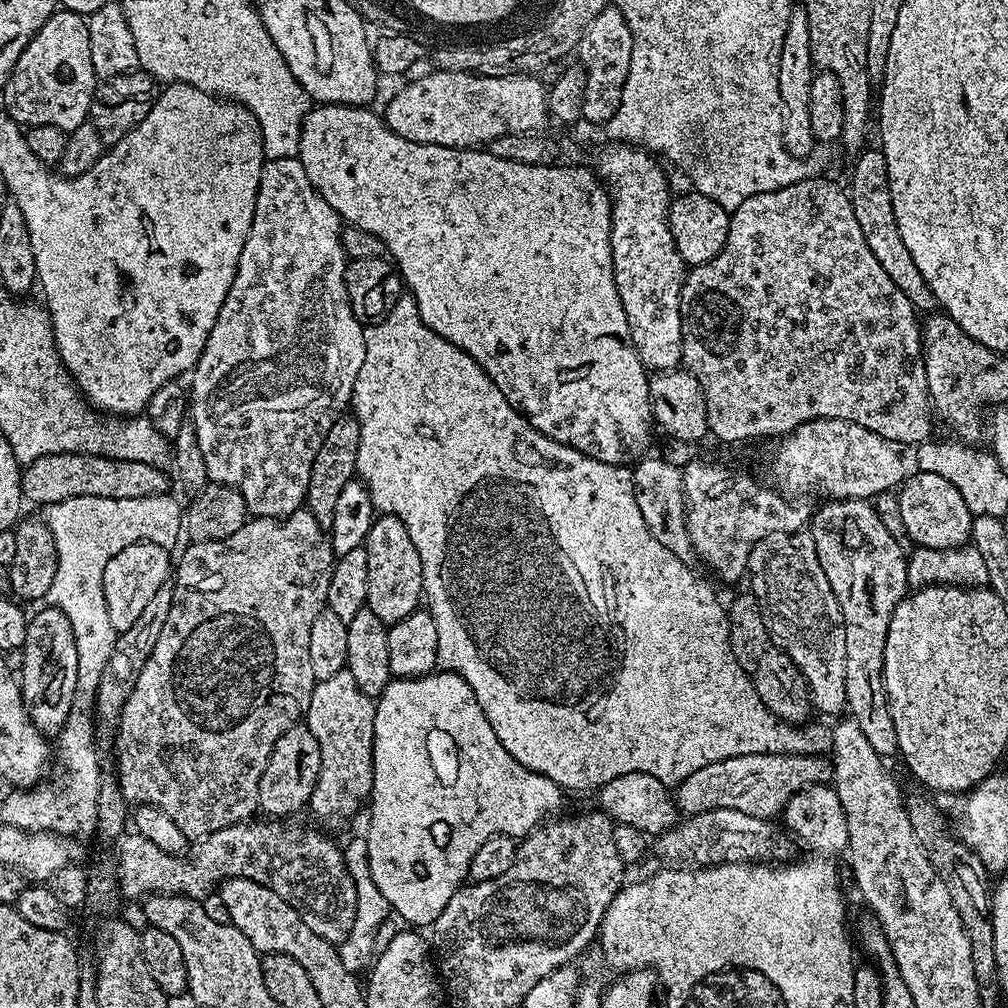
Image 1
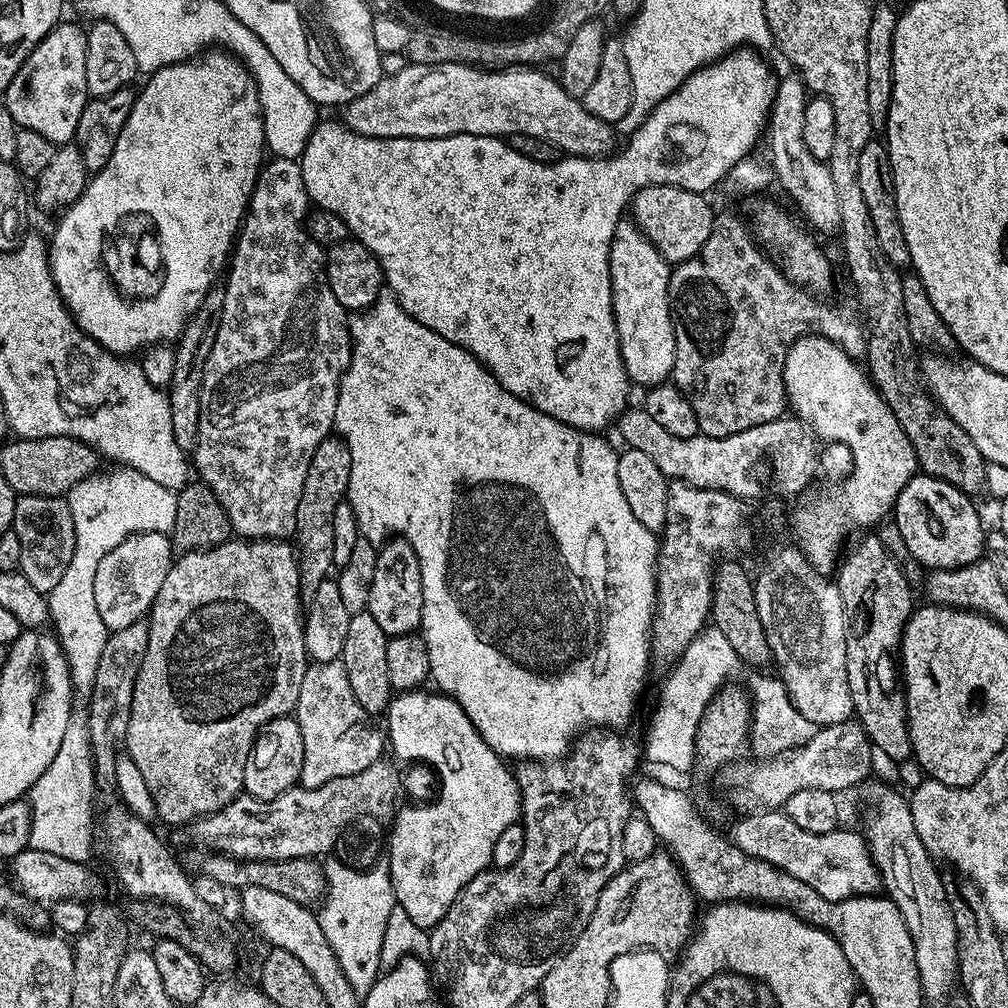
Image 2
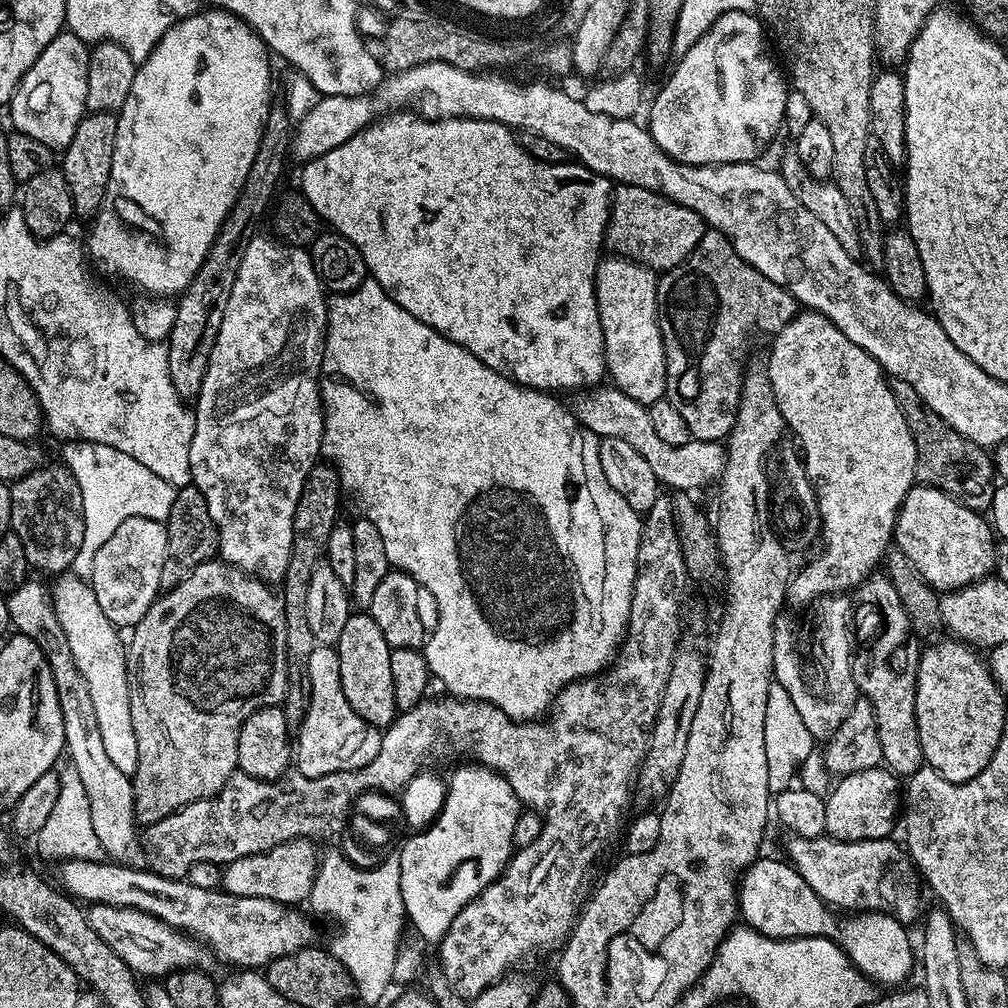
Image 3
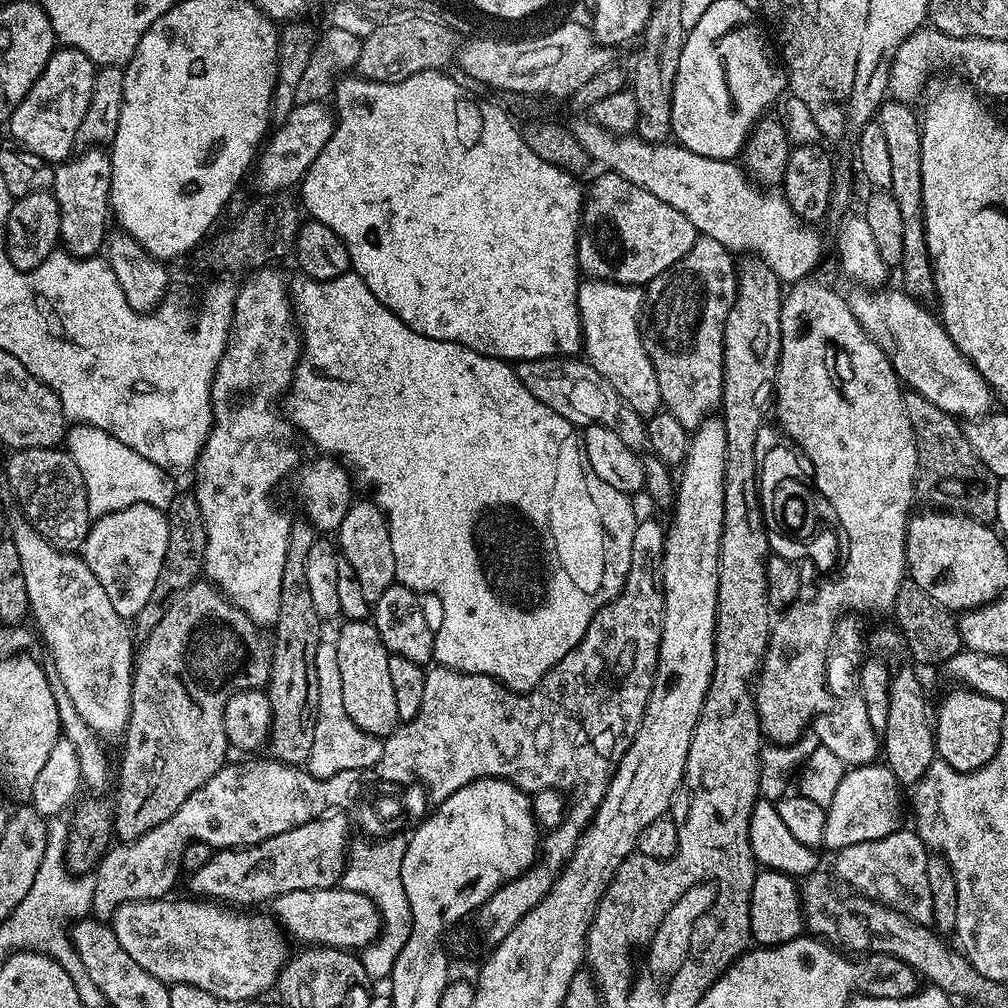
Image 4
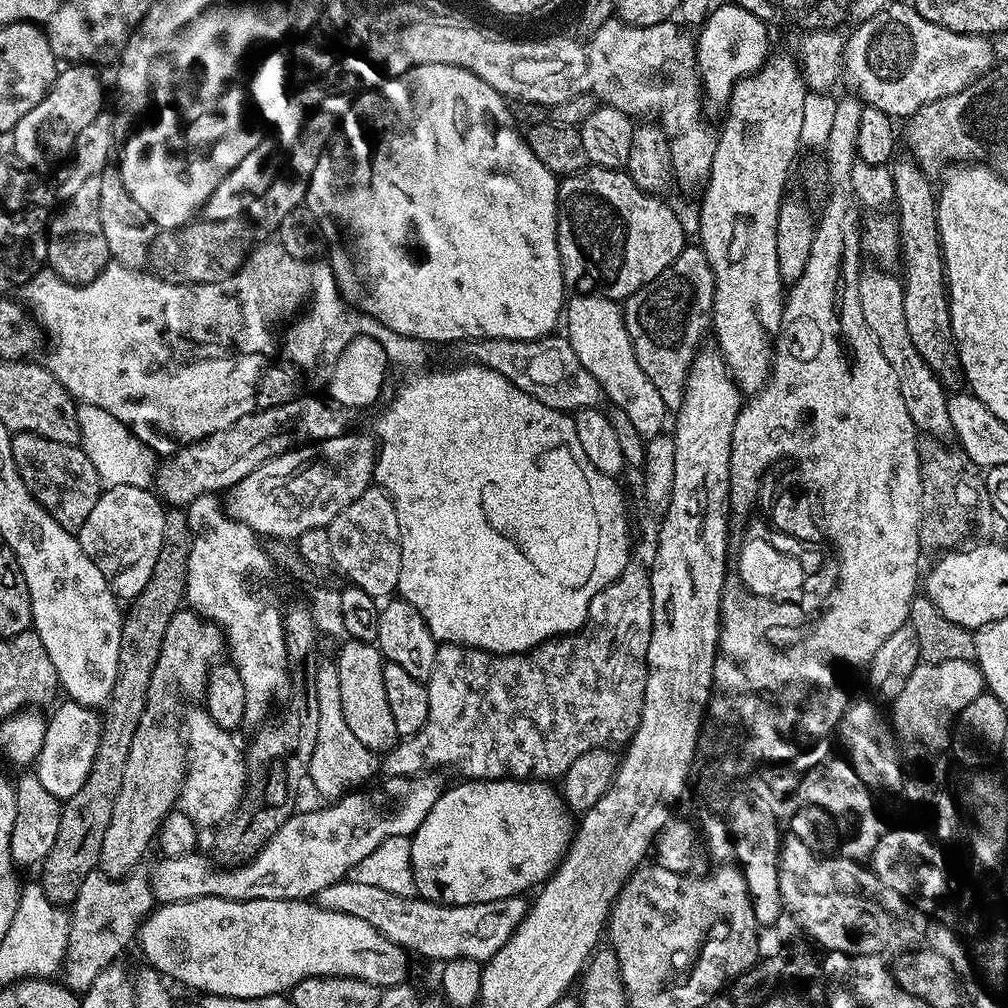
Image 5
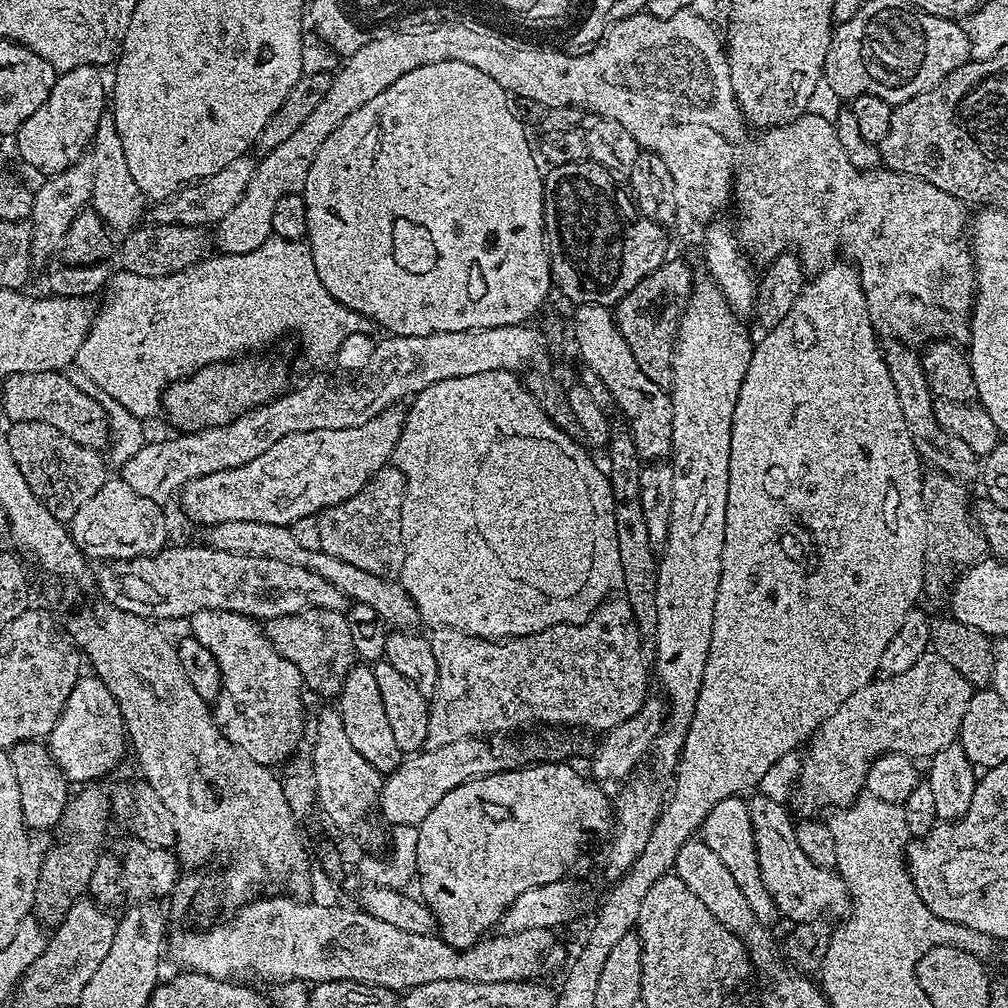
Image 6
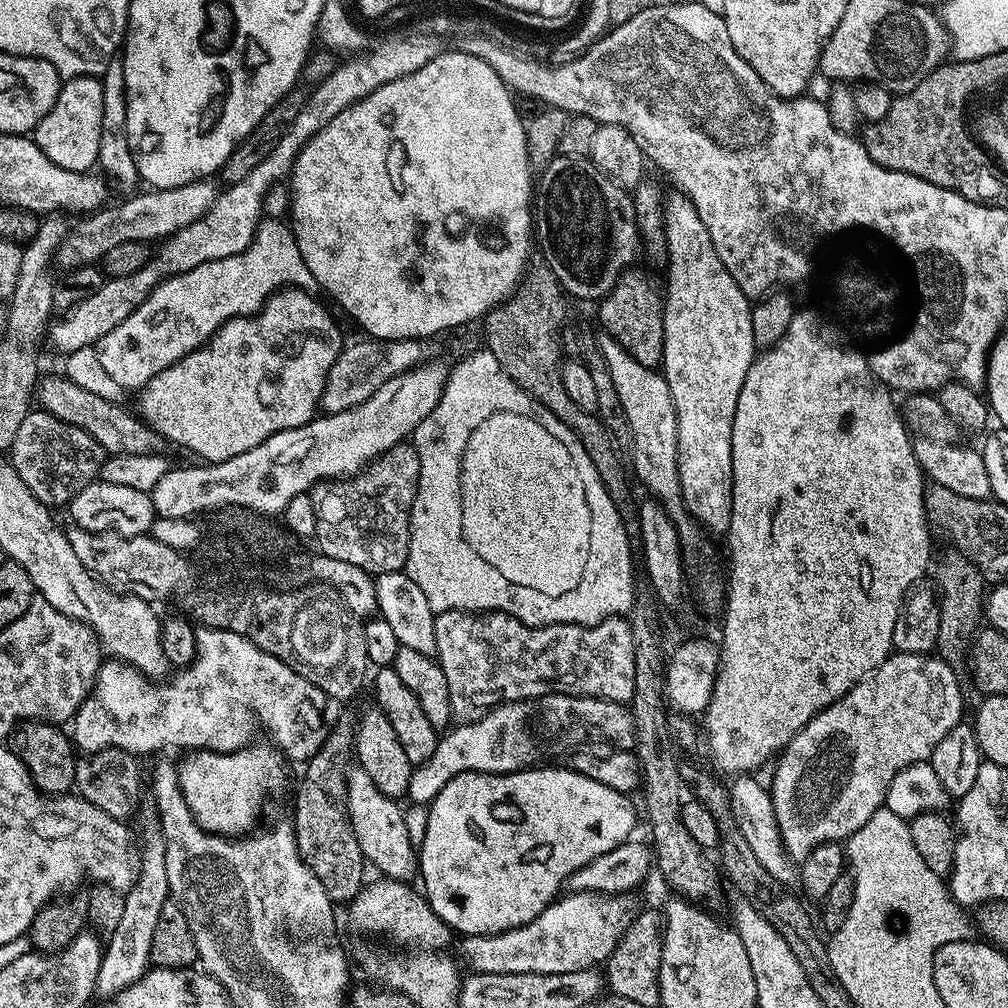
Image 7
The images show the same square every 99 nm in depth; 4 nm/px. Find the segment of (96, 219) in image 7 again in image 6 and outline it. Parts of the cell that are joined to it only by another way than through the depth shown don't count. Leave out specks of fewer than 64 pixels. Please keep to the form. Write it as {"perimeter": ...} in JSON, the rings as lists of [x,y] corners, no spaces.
{"perimeter":[[[245,154],[230,162],[218,174],[210,174],[191,184],[185,184],[179,192],[175,192],[166,200],[161,200],[155,205],[156,208],[150,212],[150,220],[153,224],[177,224],[178,226],[190,226],[191,228],[207,229],[220,223],[234,206],[246,194],[246,186],[250,186],[250,180],[256,170],[257,161],[251,160],[251,155]]]}

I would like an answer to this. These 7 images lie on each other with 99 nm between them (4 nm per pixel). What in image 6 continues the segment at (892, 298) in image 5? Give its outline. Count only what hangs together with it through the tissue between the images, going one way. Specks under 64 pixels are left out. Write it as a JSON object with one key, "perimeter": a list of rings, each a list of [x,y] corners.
{"perimeter":[[[896,340],[885,343],[882,351],[888,373],[894,382],[894,390],[898,394],[898,406],[902,406],[902,418],[906,418],[906,430],[910,430],[910,438],[921,461],[929,469],[950,474],[956,480],[971,482],[975,476],[977,479],[982,468],[981,461],[970,450],[970,446],[962,442],[962,438],[946,434],[946,430],[942,430],[934,418],[934,397],[928,388],[919,355],[915,351],[912,353],[906,345],[899,344]]]}

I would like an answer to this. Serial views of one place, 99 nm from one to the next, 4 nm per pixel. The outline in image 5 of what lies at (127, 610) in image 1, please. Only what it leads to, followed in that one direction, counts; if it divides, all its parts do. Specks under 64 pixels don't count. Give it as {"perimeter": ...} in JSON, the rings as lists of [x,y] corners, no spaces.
{"perimeter":[[[138,486],[104,488],[94,510],[82,522],[78,539],[82,550],[102,570],[117,598],[124,602],[135,600],[150,582],[154,562],[162,550],[165,505],[155,491]]]}

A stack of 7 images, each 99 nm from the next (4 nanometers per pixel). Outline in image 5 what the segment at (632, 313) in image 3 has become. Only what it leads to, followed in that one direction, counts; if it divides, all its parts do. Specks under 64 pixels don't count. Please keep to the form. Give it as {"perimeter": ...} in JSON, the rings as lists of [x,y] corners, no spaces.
{"perimeter":[[[572,294],[566,300],[566,338],[578,354],[578,362],[594,374],[600,383],[603,395],[612,399],[615,407],[621,408],[628,417],[634,430],[643,436],[658,436],[665,431],[664,423],[669,423],[670,409],[662,402],[662,394],[654,387],[654,382],[642,374],[642,366],[638,366],[638,358],[634,358],[634,346],[630,342],[630,334],[626,330],[624,313],[617,301],[605,296],[581,296]]]}

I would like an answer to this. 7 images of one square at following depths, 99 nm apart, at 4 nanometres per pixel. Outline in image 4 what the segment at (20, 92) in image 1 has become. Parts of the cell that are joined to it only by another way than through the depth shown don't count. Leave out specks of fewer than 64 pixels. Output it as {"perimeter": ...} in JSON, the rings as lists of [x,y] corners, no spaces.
{"perimeter":[[[57,47],[50,62],[46,62],[46,70],[42,70],[38,82],[30,86],[26,98],[22,98],[18,110],[14,110],[12,119],[7,121],[6,128],[12,131],[9,132],[11,139],[53,166],[69,159],[74,152],[78,126],[82,126],[86,106],[90,106],[96,69],[97,65],[86,58],[82,50]]]}

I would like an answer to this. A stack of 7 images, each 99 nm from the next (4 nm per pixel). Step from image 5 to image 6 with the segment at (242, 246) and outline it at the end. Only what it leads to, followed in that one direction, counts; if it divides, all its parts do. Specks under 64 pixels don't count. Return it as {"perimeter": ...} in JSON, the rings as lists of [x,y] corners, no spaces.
{"perimeter":[[[148,222],[143,226],[135,227],[121,240],[124,241],[119,241],[118,244],[119,267],[125,272],[138,274],[142,278],[162,278],[185,272],[187,268],[193,268],[204,260],[210,252],[208,249],[208,244],[210,248],[210,236],[205,229],[177,224]]]}

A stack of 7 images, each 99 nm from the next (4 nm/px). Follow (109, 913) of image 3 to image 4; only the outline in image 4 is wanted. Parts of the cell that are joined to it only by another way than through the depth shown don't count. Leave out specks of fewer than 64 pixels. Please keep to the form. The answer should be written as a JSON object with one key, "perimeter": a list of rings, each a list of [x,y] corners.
{"perimeter":[[[194,898],[172,899],[135,900],[129,904],[121,904],[110,917],[110,926],[118,942],[122,942],[122,950],[126,950],[126,954],[130,954],[130,958],[134,958],[134,962],[138,962],[142,970],[154,974],[154,978],[164,981],[169,986],[199,986],[201,990],[207,990],[222,1002],[247,1002],[263,997],[263,992],[267,988],[268,991],[275,989],[278,974],[284,969],[284,963],[290,959],[290,951],[288,952],[289,941],[285,933],[271,915],[239,916],[236,913],[239,911],[216,902],[199,902]]]}

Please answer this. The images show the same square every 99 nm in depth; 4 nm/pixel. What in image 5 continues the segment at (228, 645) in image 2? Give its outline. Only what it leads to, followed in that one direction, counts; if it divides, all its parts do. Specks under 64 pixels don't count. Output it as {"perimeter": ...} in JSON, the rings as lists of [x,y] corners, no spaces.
{"perimeter":[[[181,610],[174,614],[174,618],[170,618],[170,626],[166,626],[166,638],[162,638],[162,650],[158,654],[158,662],[150,678],[146,706],[142,710],[138,730],[134,730],[134,738],[130,742],[130,755],[126,758],[126,770],[122,773],[122,790],[118,790],[114,814],[110,814],[110,826],[106,826],[106,838],[102,838],[102,854],[98,868],[104,875],[119,878],[133,871],[139,865],[136,863],[143,858],[148,843],[157,839],[160,824],[168,817],[169,812],[177,807],[186,771],[186,740],[182,735],[180,691],[203,693],[210,669],[216,662],[212,660],[218,659],[220,651],[223,653],[225,648],[226,641],[220,625],[205,620],[199,612]]]}

